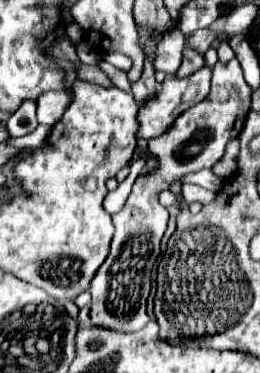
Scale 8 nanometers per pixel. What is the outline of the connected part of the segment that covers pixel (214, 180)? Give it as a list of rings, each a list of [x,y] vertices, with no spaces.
[[[202,169],[202,171],[196,171],[196,173],[184,175],[184,177],[180,179],[180,183],[182,183],[182,185],[184,185],[184,183],[194,183],[194,185],[200,185],[200,187],[204,187],[204,189],[218,191],[224,181],[222,181],[220,177],[216,177],[216,175],[212,173],[212,169]]]

